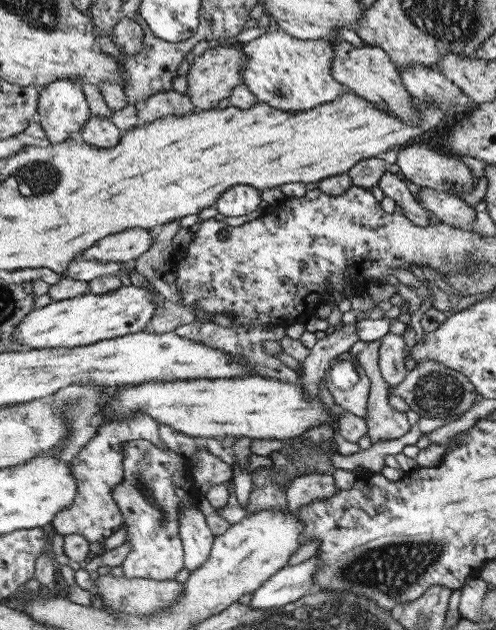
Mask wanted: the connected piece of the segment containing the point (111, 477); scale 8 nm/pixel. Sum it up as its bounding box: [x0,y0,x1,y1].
[51,413,163,544]

